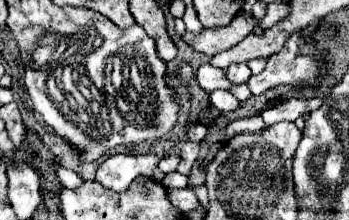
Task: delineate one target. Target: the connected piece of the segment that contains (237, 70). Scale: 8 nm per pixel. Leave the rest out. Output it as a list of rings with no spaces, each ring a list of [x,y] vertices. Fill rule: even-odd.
[[[231,64],[227,68],[227,78],[231,82],[247,82],[251,76],[251,70],[247,68],[247,64]]]

